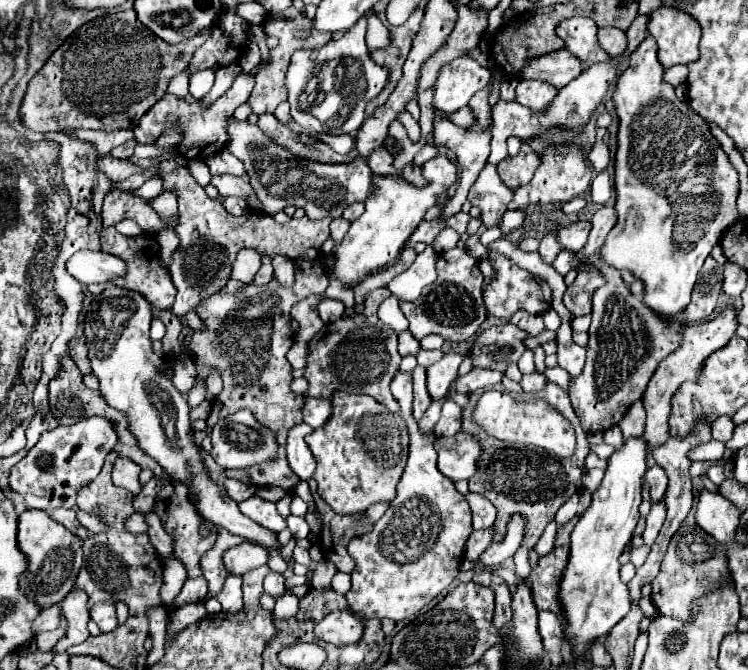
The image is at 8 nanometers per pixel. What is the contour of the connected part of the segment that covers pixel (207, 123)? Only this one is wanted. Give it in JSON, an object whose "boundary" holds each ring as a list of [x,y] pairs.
{"boundary":[[[243,72],[243,74],[239,74],[235,78],[233,86],[221,98],[217,98],[211,106],[203,106],[201,102],[187,104],[185,100],[175,98],[175,96],[165,92],[163,98],[141,118],[139,126],[133,130],[135,141],[151,143],[157,140],[167,128],[180,126],[184,136],[182,142],[175,150],[178,150],[178,153],[181,153],[189,160],[195,158],[205,160],[225,146],[225,142],[227,142],[227,116],[231,116],[237,106],[247,102],[247,96],[251,94],[251,88],[253,88],[253,76]]]}

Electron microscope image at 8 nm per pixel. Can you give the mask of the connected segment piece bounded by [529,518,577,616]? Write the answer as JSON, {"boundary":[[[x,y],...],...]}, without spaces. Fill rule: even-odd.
{"boundary":[[[573,518],[567,524],[557,528],[553,552],[549,552],[547,556],[541,556],[539,564],[531,570],[529,581],[537,610],[551,610],[561,616],[557,590],[559,590],[561,574],[567,566],[569,536],[571,536],[575,522],[577,522],[577,518]]]}

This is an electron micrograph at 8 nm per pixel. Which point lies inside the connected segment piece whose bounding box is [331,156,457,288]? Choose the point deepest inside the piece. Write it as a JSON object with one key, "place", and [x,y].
{"place":[376,238]}

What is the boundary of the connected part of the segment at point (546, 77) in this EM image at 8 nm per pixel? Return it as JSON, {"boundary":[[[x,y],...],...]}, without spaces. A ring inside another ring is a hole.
{"boundary":[[[561,48],[559,52],[549,52],[547,56],[535,56],[535,60],[527,60],[519,76],[525,80],[543,80],[559,90],[571,80],[575,80],[581,74],[581,70],[581,60],[577,60],[571,52]]]}

